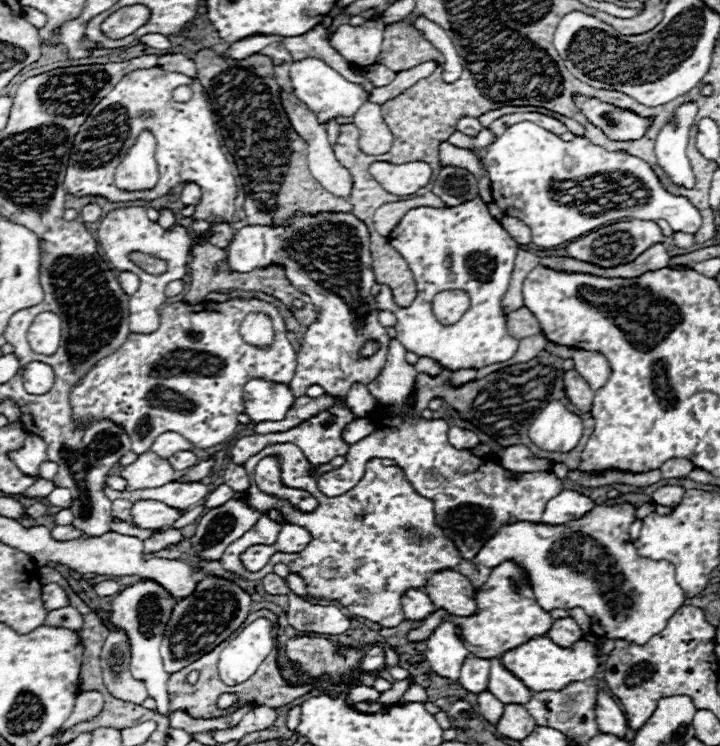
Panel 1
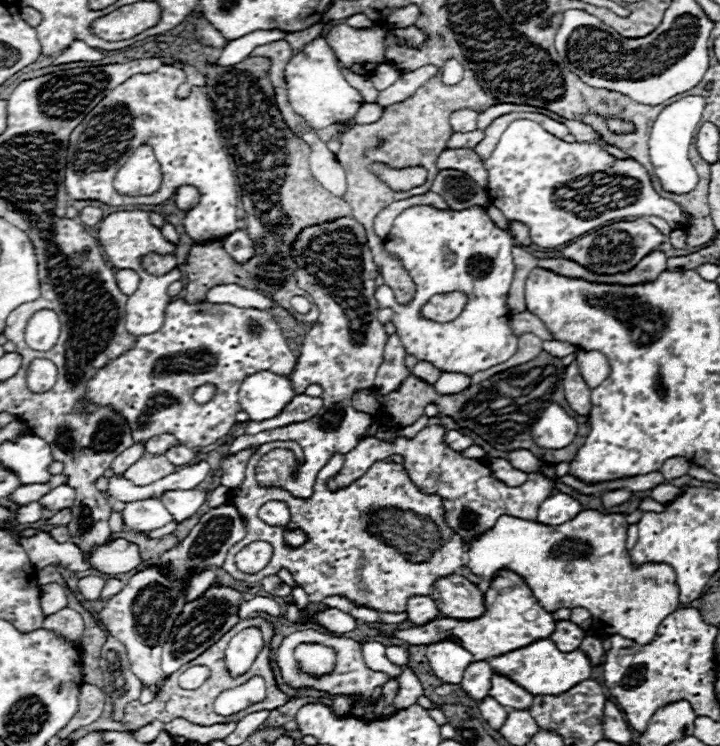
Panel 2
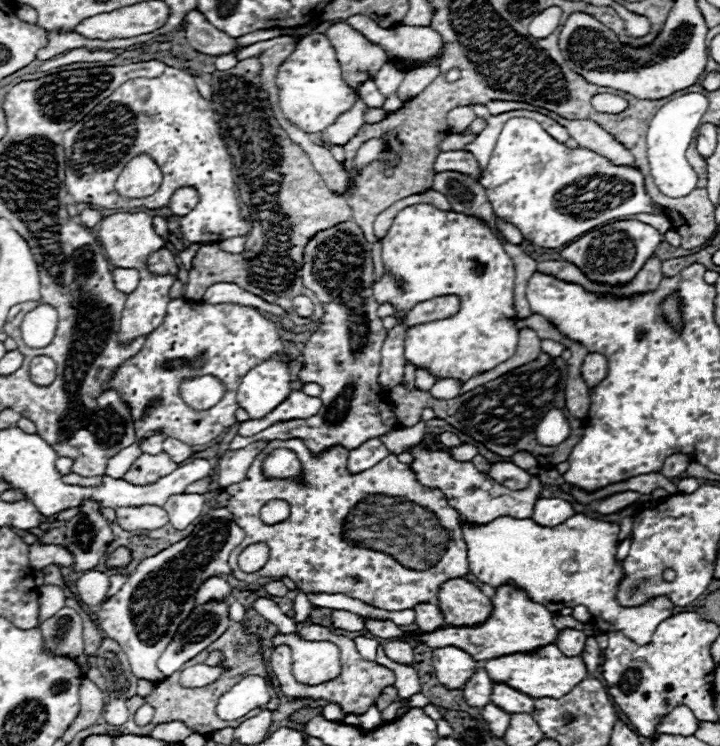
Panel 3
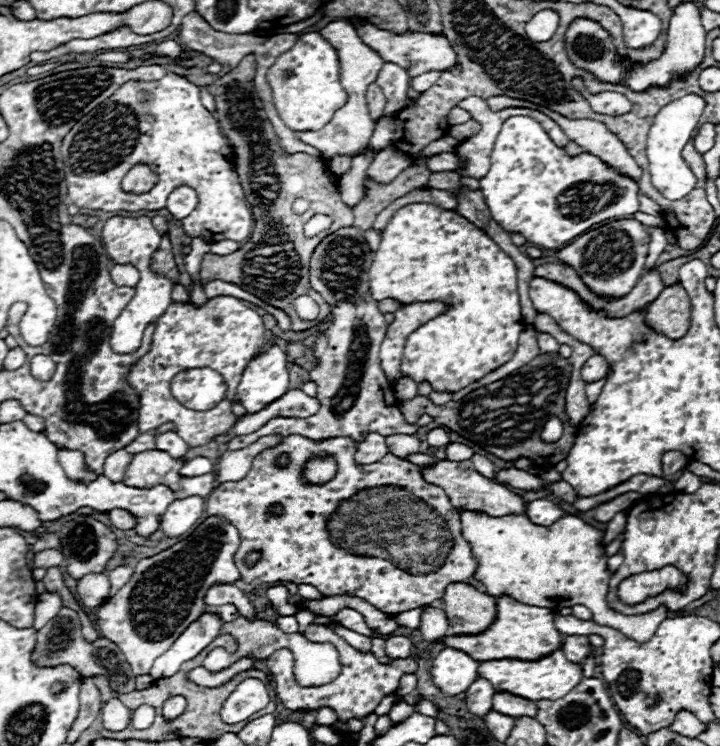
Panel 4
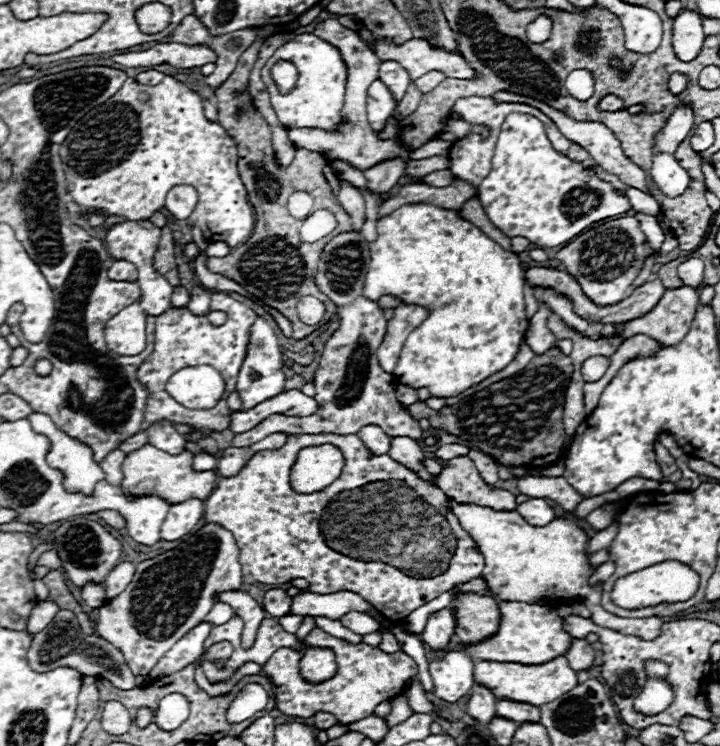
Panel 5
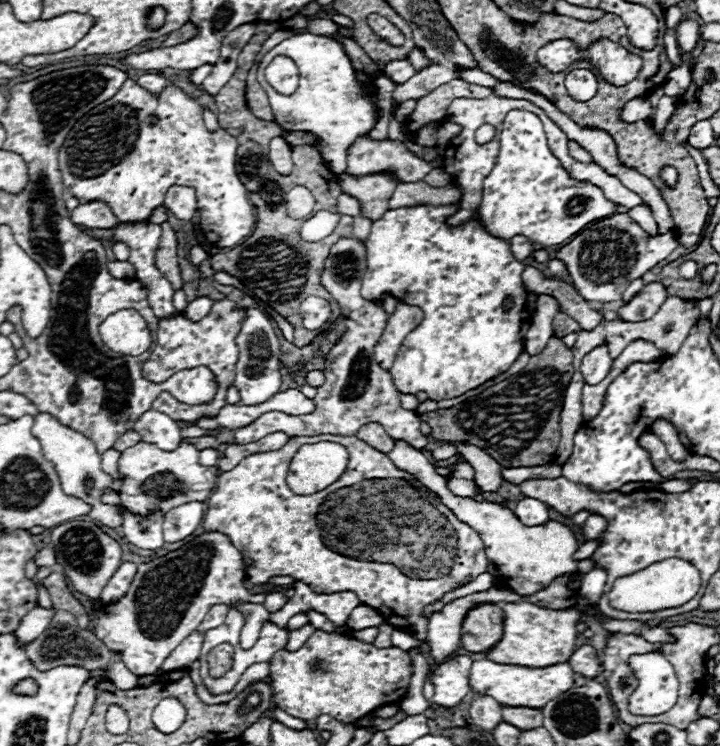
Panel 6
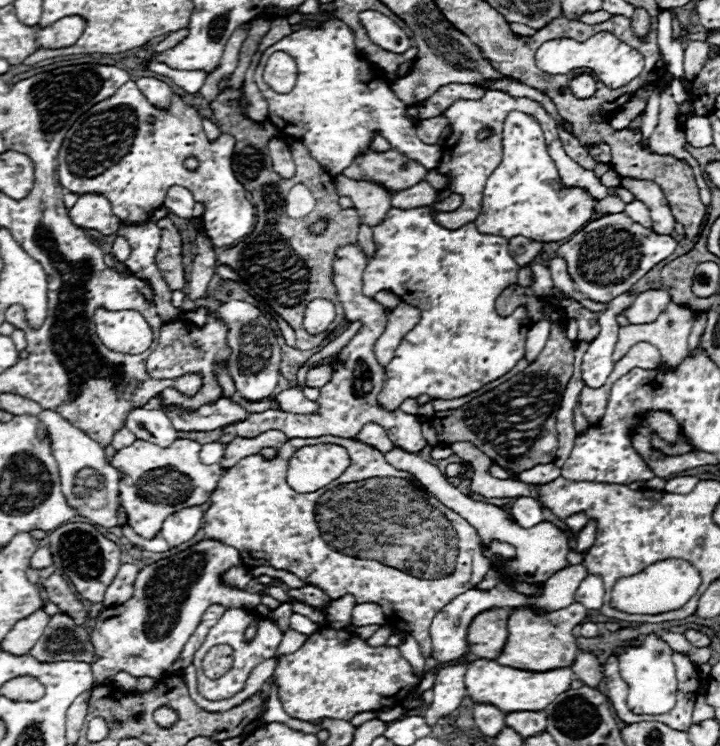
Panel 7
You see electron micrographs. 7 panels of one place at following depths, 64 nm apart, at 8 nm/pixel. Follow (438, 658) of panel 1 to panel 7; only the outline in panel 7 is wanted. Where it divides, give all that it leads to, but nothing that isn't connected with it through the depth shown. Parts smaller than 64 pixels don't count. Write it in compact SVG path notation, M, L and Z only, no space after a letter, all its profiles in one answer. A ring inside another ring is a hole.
M458 662L458 664L450 664L450 666L442 668L436 674L436 680L432 686L434 700L428 706L428 717L426 718L429 726L434 726L440 718L450 716L464 700L464 696L466 696L464 672L466 672L466 664Z

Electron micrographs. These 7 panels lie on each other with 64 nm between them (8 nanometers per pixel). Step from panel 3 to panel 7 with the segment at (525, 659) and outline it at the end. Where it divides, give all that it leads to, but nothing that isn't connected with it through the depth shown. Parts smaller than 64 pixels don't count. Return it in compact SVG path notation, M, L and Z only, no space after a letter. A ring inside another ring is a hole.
M486 658L470 662L466 668L466 678L464 678L468 698L472 698L474 704L492 704L500 708L504 714L524 712L524 710L530 710L530 712L544 710L558 694L570 688L570 680L574 680L574 672L570 668L560 668L552 672L528 672L528 670L502 666Z

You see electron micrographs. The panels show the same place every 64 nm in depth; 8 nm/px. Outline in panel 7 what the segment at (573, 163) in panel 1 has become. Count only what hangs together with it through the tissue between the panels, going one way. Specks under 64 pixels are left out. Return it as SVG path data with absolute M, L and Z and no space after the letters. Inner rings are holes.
M522 112L508 114L504 132L502 132L502 146L504 146L502 162L486 182L482 210L480 210L480 216L474 220L480 234L502 236L508 240L514 236L526 236L526 238L532 238L538 242L556 242L556 240L572 236L592 218L592 204L596 200L580 188L564 188L560 184L558 170L546 152L544 134L542 134L540 126L536 124L536 120L532 120L530 116L526 116Z

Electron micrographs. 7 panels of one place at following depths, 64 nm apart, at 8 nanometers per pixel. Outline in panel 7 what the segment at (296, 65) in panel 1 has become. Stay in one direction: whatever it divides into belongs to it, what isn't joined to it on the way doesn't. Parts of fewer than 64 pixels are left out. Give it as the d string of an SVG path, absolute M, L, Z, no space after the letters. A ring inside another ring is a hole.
M336 18L322 20L320 28L304 26L272 44L260 58L254 82L268 104L268 120L284 134L300 140L328 174L342 172L356 156L368 152L376 134L384 136L390 148L420 162L426 170L434 170L440 162L440 146L424 144L416 136L414 122L406 116L408 104L394 94L386 74L356 50L354 30ZM278 50L290 54L298 68L296 85L288 94L274 92L262 80L268 56ZM296 130L300 134L292 134Z

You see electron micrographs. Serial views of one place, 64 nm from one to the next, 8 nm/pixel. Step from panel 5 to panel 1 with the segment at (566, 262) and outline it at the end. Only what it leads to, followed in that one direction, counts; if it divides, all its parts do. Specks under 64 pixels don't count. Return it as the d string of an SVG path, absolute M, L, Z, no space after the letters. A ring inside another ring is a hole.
M648 220L616 222L576 238L572 244L566 246L566 256L582 260L582 262L590 262L600 268L616 268L620 264L628 264L636 260L644 250L648 250L652 244L658 244L658 242L666 242L666 236L654 222L648 222Z

